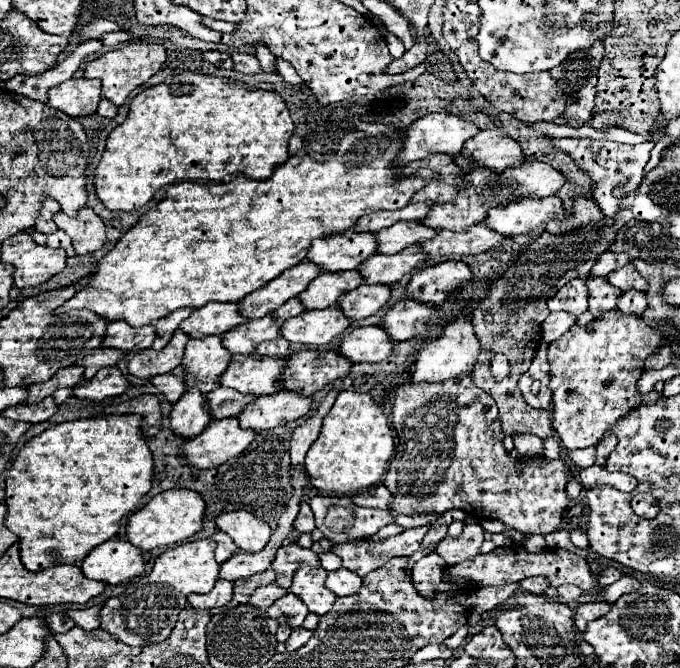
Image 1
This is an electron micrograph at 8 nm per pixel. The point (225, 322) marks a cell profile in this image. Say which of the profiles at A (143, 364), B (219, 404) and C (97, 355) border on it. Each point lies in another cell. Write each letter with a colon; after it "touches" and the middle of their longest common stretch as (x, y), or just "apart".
A: touches (185, 332)
B: apart
C: apart

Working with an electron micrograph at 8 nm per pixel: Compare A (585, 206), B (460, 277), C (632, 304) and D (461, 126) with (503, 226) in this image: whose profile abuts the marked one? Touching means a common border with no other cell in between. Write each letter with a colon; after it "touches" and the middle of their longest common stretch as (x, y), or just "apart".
A: touches (554, 221)
B: apart
C: apart
D: apart

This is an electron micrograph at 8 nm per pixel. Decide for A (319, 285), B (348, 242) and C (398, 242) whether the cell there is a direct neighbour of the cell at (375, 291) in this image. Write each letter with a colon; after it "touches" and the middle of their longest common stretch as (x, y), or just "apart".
A: touches (349, 291)
B: apart
C: apart

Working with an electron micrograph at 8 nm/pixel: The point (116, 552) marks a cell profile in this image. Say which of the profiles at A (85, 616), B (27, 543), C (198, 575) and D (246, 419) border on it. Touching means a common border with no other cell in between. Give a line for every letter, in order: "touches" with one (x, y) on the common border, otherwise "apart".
A: apart
B: touches (96, 546)
C: touches (135, 578)
D: apart

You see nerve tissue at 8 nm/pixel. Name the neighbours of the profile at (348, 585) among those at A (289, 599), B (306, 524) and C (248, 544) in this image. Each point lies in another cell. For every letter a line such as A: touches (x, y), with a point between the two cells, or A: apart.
A: apart
B: apart
C: apart

